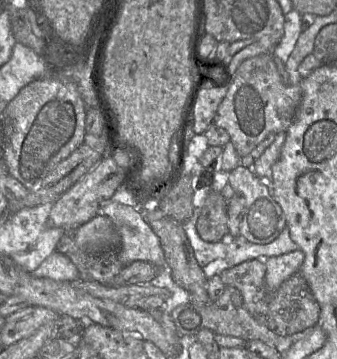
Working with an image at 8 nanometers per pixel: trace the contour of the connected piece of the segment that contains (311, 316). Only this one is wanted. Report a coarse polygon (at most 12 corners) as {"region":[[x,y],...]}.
{"region":[[265,263],[225,269],[245,309],[279,336],[318,324],[320,306],[297,272],[276,290]]}

